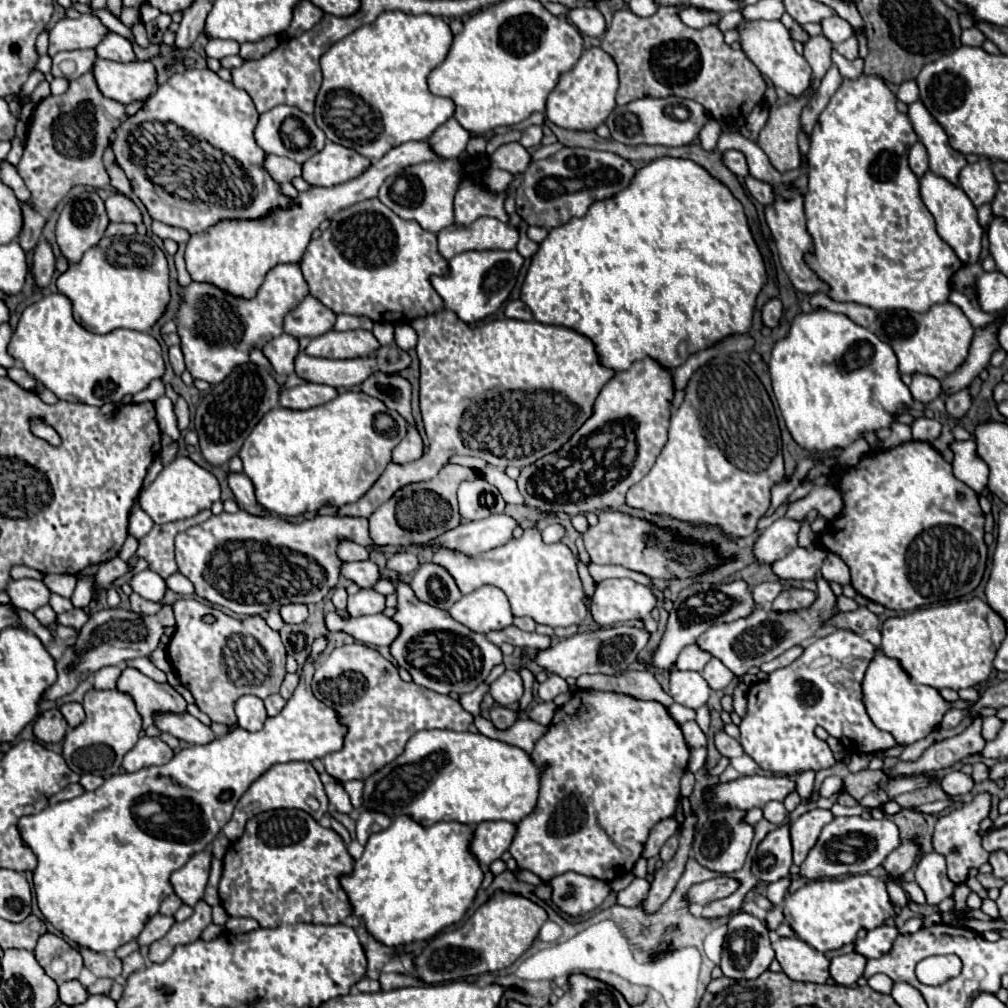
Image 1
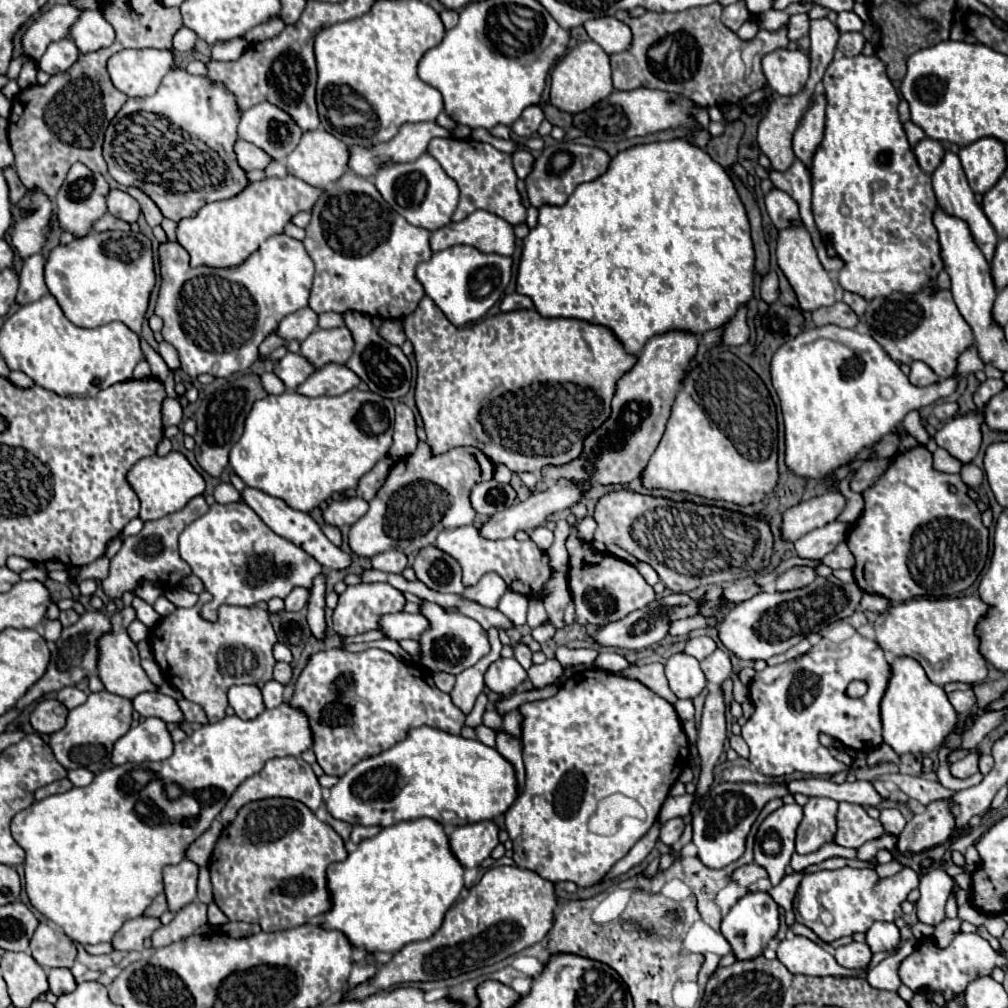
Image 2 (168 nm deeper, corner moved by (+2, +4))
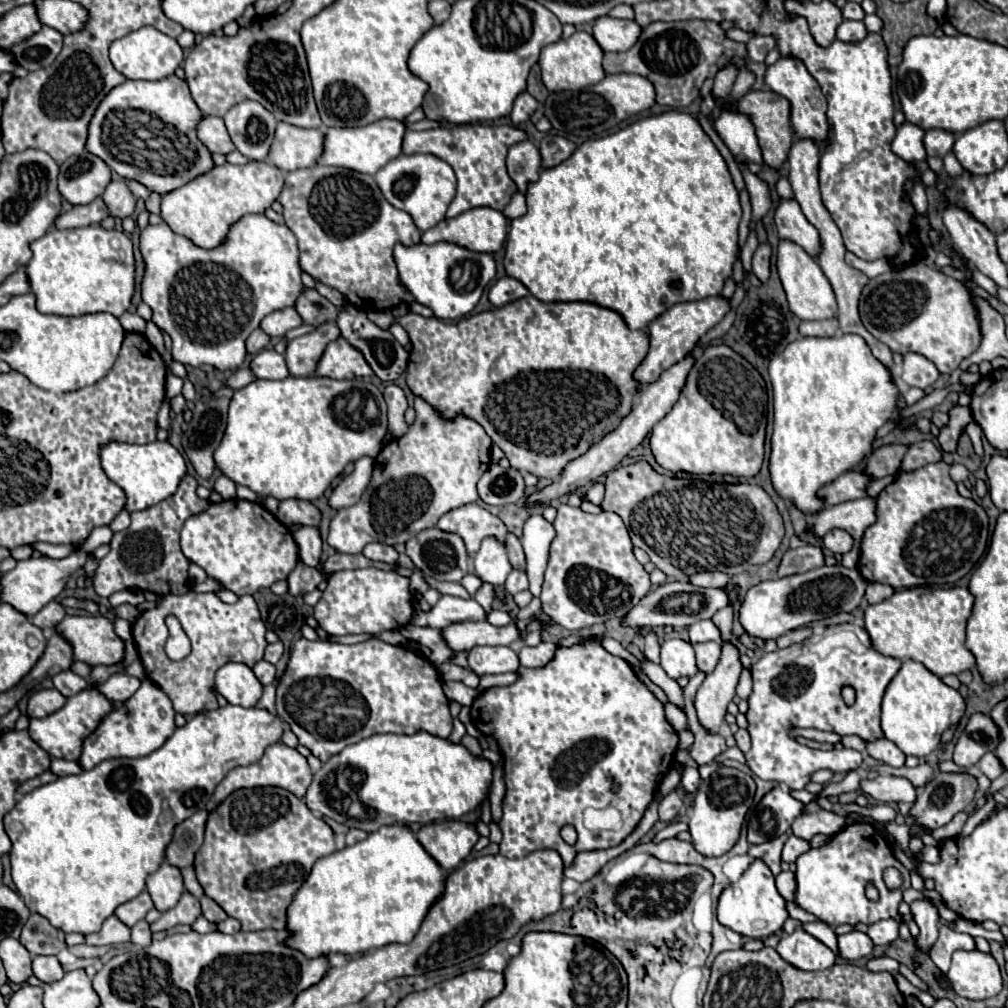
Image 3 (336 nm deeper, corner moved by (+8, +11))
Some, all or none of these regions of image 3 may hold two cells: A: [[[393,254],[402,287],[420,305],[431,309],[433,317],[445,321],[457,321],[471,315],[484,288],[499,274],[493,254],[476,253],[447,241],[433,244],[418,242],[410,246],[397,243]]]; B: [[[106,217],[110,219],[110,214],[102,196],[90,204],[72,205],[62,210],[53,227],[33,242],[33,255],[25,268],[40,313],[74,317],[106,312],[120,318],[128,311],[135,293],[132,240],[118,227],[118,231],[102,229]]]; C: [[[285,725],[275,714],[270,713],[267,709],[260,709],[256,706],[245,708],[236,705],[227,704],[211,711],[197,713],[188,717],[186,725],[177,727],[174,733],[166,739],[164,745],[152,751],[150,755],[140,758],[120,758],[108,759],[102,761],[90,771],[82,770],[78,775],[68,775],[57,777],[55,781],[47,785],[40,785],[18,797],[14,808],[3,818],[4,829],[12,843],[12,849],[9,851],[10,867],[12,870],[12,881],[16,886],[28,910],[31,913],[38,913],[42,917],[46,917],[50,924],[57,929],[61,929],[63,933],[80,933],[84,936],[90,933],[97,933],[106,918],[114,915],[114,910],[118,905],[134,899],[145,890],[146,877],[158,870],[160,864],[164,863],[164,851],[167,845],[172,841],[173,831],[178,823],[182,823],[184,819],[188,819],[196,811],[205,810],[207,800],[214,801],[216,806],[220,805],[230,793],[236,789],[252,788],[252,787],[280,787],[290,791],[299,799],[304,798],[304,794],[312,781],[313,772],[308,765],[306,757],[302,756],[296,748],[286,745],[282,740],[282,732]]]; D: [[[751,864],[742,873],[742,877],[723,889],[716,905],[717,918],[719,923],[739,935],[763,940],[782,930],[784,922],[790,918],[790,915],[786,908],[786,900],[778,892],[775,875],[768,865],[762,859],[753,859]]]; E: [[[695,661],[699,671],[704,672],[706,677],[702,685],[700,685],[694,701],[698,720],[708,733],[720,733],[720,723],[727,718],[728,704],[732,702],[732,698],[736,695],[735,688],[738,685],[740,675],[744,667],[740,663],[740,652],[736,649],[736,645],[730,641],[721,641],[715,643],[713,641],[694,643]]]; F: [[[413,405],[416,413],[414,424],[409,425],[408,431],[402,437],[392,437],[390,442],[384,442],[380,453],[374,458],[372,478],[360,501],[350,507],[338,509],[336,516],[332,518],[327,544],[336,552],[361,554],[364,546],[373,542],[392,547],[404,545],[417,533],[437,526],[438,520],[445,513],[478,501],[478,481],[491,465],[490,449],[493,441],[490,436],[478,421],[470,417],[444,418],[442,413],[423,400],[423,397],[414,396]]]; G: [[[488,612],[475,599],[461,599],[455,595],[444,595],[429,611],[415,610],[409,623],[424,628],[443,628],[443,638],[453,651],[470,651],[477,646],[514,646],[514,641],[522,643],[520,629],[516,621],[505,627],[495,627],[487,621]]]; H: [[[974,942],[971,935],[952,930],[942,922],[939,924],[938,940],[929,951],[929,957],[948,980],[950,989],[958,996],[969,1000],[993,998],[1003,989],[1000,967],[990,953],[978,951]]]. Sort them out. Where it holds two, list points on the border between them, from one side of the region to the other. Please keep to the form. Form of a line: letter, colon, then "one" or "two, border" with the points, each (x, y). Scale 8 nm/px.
A: one
B: two, border (101, 224), (88, 224), (62, 229), (53, 227)
C: two, border (280, 740), (270, 744), (256, 762), (234, 766), (216, 785), (211, 798)
D: one
E: two, border (721, 643), (719, 659), (714, 668), (706, 674)
F: one
G: two, border (486, 620), (454, 622), (442, 627)
H: two, border (976, 949), (957, 949), (950, 957), (950, 964), (945, 974)

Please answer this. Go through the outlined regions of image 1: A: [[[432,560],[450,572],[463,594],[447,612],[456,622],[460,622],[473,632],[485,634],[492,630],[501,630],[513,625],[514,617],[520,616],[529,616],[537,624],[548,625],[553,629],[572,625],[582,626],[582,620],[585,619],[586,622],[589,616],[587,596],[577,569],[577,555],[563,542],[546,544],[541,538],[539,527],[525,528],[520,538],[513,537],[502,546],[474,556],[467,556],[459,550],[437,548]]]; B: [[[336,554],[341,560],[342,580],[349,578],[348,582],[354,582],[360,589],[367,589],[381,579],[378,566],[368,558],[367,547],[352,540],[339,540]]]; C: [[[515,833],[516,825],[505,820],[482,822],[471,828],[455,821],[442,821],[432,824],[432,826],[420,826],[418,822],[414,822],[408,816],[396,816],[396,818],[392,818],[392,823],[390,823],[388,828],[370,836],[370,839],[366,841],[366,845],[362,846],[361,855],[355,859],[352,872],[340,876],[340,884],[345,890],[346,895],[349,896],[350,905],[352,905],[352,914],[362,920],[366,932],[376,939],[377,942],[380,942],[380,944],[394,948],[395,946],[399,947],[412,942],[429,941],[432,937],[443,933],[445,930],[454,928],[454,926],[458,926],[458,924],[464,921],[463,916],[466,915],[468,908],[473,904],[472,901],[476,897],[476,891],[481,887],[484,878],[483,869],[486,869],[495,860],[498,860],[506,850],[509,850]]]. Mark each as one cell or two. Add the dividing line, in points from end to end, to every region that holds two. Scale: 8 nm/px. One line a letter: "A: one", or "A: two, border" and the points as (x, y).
A: two, border (463, 595), (481, 585), (488, 583), (495, 585), (507, 598), (510, 610), (515, 616)
B: two, border (368, 560), (354, 561), (341, 562)
C: two, border (472, 828), (468, 849), (483, 868)

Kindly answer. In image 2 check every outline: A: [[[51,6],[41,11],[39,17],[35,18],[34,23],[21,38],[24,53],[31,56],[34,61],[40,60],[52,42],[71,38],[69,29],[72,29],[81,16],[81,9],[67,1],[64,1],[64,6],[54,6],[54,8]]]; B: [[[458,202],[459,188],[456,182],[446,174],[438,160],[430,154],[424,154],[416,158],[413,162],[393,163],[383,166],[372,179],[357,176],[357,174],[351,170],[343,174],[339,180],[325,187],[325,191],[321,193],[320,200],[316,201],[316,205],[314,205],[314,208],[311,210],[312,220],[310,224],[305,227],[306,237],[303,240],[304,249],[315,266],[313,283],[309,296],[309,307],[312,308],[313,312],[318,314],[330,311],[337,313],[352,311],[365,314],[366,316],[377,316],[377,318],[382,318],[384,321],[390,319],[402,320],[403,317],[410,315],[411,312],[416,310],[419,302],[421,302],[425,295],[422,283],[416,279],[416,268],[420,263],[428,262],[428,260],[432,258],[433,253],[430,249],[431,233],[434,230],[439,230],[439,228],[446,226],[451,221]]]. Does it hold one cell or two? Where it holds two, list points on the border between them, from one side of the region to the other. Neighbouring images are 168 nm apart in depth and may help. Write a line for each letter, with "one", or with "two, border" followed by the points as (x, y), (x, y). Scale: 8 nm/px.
A: one
B: two, border (372, 179), (377, 192), (392, 208), (412, 224), (425, 227), (430, 233)

